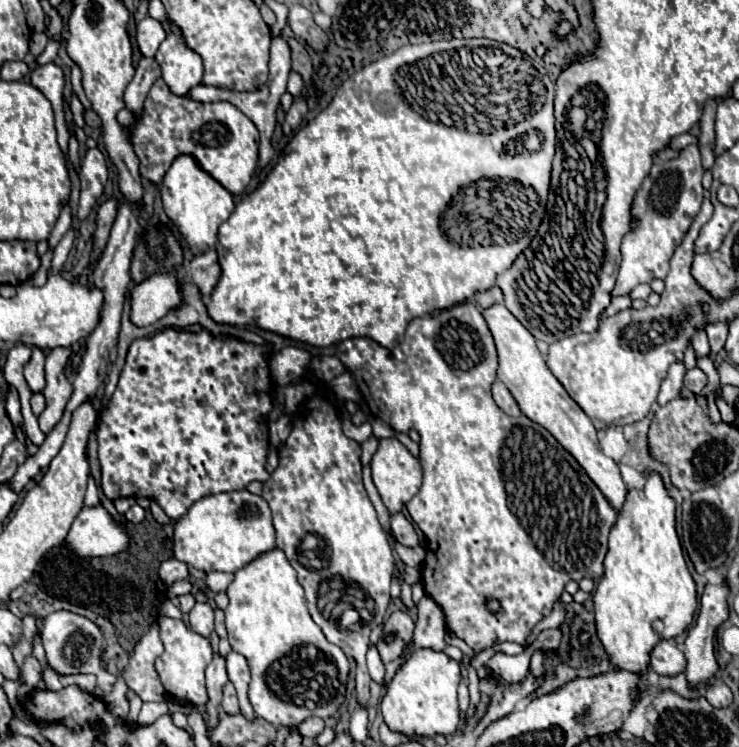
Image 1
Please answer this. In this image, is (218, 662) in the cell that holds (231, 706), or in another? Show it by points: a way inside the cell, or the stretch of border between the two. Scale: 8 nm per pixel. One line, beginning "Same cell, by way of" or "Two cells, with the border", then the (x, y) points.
Two cells, with the border (221, 709), (223, 687), (229, 681)

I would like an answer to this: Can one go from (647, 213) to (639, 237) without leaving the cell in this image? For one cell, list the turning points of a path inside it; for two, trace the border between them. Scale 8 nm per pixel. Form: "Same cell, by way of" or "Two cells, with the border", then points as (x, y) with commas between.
Same cell, by way of (647, 226)

